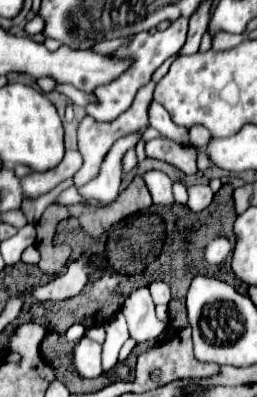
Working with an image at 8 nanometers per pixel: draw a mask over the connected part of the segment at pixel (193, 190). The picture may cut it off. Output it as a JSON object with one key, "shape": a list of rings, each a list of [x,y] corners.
{"shape":[[[190,185],[188,187],[188,209],[194,213],[204,211],[212,203],[212,189],[208,185]]]}

